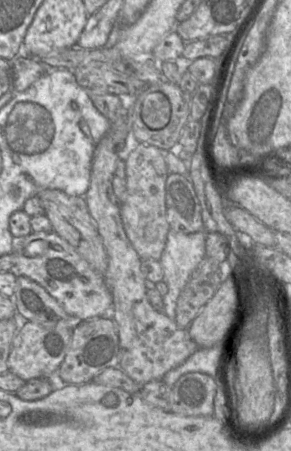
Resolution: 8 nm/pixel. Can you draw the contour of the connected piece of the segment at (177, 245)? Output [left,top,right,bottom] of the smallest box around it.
[159,229,207,320]

